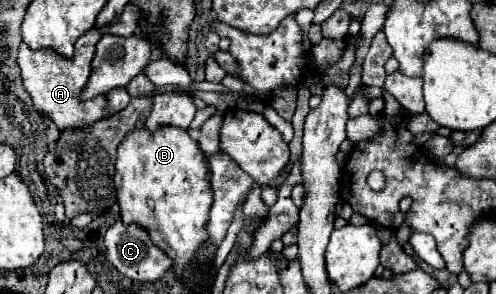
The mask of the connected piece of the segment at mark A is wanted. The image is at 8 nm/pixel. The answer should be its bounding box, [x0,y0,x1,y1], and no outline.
[19,29,107,131]

